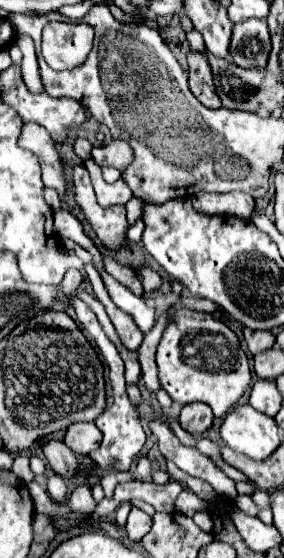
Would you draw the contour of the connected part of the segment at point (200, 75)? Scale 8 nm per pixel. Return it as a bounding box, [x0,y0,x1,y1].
[188,52,222,108]

